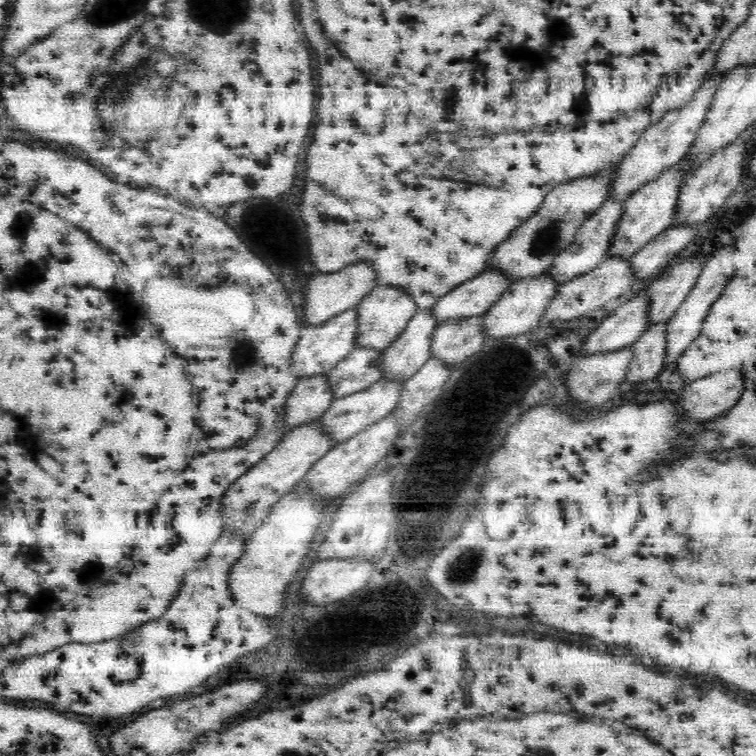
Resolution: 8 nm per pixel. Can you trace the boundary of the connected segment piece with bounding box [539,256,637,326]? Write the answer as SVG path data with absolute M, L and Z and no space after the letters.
M606 256L594 270L582 274L582 277L572 278L557 288L554 298L548 303L549 307L544 312L539 326L548 326L548 324L558 326L558 324L563 324L568 320L578 322L582 318L584 319L591 310L600 310L606 302L626 294L626 290L631 289L636 280L629 260L620 258L620 256L618 258Z

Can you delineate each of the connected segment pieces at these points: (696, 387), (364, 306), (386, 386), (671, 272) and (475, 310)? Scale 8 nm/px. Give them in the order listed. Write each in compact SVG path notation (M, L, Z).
M738 370L712 374L686 384L682 398L682 414L686 420L704 422L730 410L742 396L744 382Z
M376 285L360 302L355 306L358 311L358 332L355 343L361 348L373 348L373 350L383 351L406 328L406 324L412 320L414 314L418 312L417 304L413 298L395 285Z
M382 378L362 392L335 398L330 408L326 410L319 420L325 434L333 440L333 444L342 444L342 441L350 440L352 436L357 436L358 432L362 432L366 426L374 424L374 422L378 422L387 414L392 413L398 404L404 382L406 380L399 382L399 380Z
M695 253L687 261L672 263L649 284L649 324L670 320L694 286L702 266L708 260Z
M488 267L488 270L463 282L436 301L432 311L437 326L444 320L484 315L513 282L499 270Z

